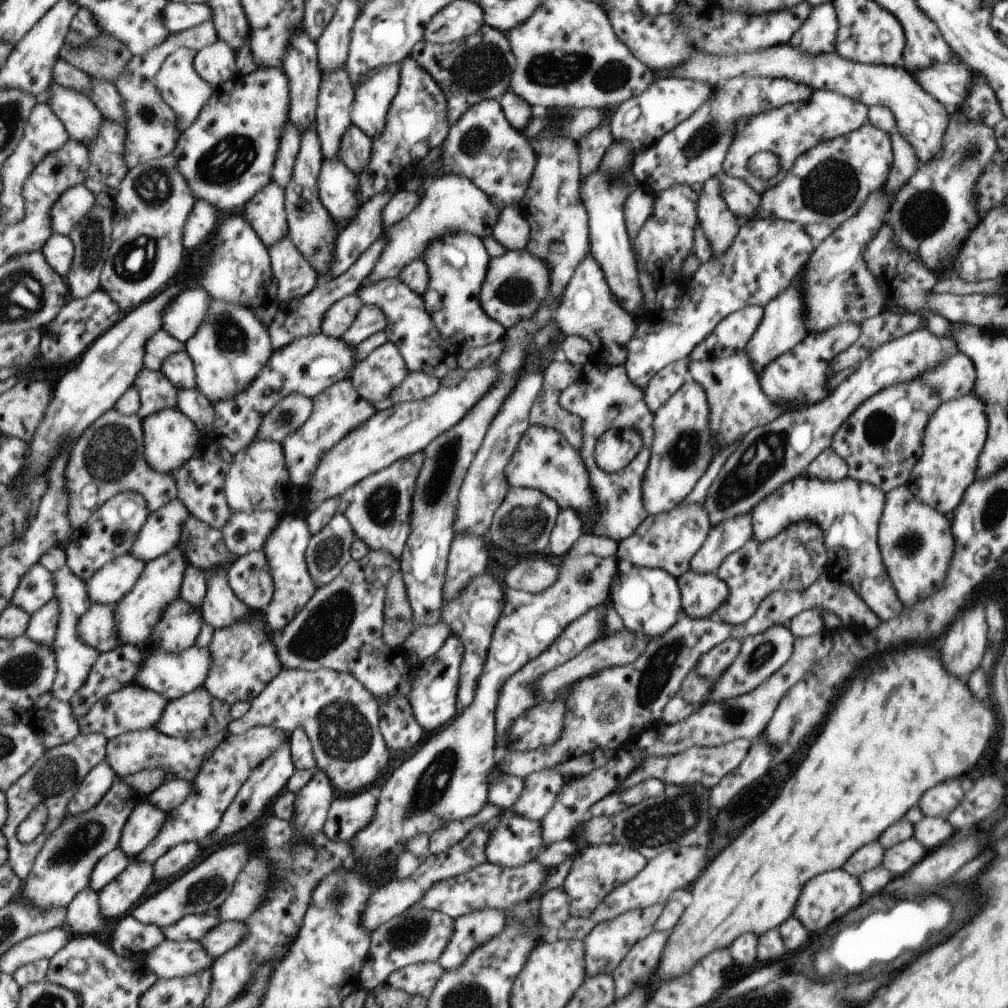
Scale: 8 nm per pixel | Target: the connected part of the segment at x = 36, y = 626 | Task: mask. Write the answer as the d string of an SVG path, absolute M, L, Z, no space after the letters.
M52 597L42 608L31 614L26 635L37 643L54 644L60 620L59 602Z

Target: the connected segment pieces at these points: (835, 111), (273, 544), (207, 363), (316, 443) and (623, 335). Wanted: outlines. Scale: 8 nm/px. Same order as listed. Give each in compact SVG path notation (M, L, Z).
M814 89L808 100L785 104L784 107L749 116L748 119L744 117L735 126L733 141L724 159L723 172L745 180L759 195L762 195L772 188L773 183L762 180L750 172L749 158L760 151L773 152L781 162L780 177L786 176L786 172L793 168L796 159L804 152L822 141L831 141L858 130L867 122L868 111L869 107L860 101L831 90Z
M292 513L284 518L280 516L280 520L281 522L265 540L262 548L267 556L275 586L273 599L265 608L264 616L269 628L274 631L286 628L294 616L305 607L317 589L305 559L305 552L312 536L307 522L304 518L299 518L297 514Z
M213 299L209 304L208 314L204 323L198 328L197 334L185 343L185 351L192 357L196 365L197 389L211 402L217 403L224 399L233 399L242 391L245 391L253 380L260 375L269 356L273 353L269 328L261 322L261 318L253 309L238 304L227 303Z
M349 378L335 382L312 398L313 409L307 421L281 443L285 463L293 486L304 486L315 473L322 457L334 448L351 430L364 424L374 416L374 405L364 400L353 387Z
M591 252L575 268L565 286L561 305L552 316L552 320L558 324L564 336L576 335L590 341L594 359L604 362L609 367L625 364L628 343L637 329L637 321L618 304Z

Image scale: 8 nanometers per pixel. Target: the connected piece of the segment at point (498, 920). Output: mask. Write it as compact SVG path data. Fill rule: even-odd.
M486 909L455 918L451 942L437 960L440 966L445 971L459 969L472 951L502 932L506 926L507 913Z

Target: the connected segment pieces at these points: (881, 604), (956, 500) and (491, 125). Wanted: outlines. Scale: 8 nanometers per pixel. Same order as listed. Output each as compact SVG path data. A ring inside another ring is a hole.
M809 474L797 476L789 483L783 484L777 491L769 494L753 508L751 514L752 538L764 543L765 540L774 538L782 530L788 528L789 524L801 520L814 521L823 532L824 544L827 550L825 564L828 564L825 568L825 572L828 572L826 575L834 582L850 586L880 620L888 622L888 620L900 616L900 613L904 610L904 604L900 604L901 600L898 600L898 596L896 596L894 586L892 586L890 578L886 576L886 568L882 564L880 549L876 544L876 532L878 532L878 520L882 516L882 508L884 508L884 492L873 484L858 482L850 476L839 481L823 481L811 477Z
M974 392L943 403L930 417L923 436L923 453L914 465L908 488L922 504L934 504L938 512L948 514L962 502L962 494L972 484L977 469L978 455L982 452L989 422L985 402Z
M486 99L469 108L456 124L451 126L447 139L440 145L441 155L431 166L431 176L438 179L443 175L460 175L473 182L495 207L502 210L513 204L519 204L529 187L530 177L537 163L536 153L530 146L528 138L518 132L506 120L504 111L497 99Z

